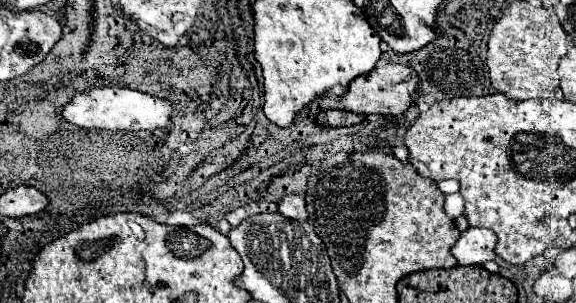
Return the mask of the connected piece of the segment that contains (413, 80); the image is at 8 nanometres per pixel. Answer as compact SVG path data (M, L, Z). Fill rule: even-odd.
M388 63L384 67L378 67L376 71L370 71L368 75L356 77L348 85L348 91L342 95L342 101L344 101L346 109L354 111L354 113L364 113L364 115L378 113L378 115L398 117L398 115L404 115L412 103L416 103L418 87L420 87L420 79L418 79L416 71L412 71L412 67Z

